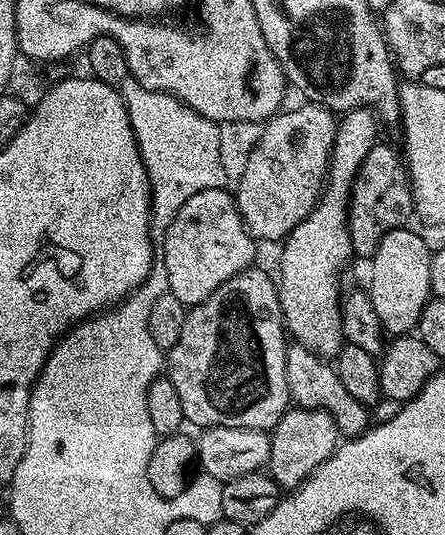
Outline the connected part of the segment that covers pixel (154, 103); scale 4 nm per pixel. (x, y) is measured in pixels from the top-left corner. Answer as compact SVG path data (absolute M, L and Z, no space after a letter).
M125 78L120 87L120 93L124 104L128 108L128 116L132 124L132 132L136 136L136 144L140 148L140 156L144 160L144 168L148 172L148 180L150 181L150 224L155 231L164 232L168 228L168 224L172 224L172 220L176 216L176 212L180 212L180 208L184 204L188 204L188 200L192 200L192 196L196 196L196 192L204 192L208 188L223 188L227 181L224 168L220 162L220 130L219 123L208 120L204 116L200 116L192 108L188 108L188 104L184 104L174 94L167 94L164 90L153 90L152 88L144 88L144 84L137 82L135 78Z

